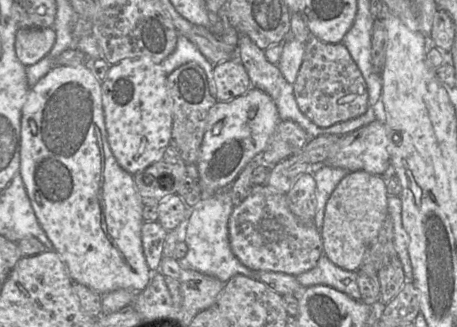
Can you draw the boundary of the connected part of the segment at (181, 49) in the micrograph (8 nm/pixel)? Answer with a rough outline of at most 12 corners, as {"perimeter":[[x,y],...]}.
{"perimeter":[[185,36],[161,63],[169,75],[179,66],[197,63],[208,89],[216,95],[214,65]]}

